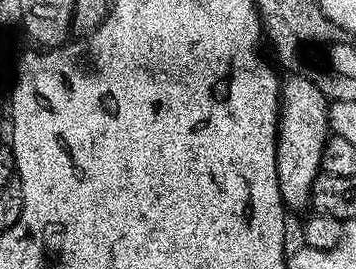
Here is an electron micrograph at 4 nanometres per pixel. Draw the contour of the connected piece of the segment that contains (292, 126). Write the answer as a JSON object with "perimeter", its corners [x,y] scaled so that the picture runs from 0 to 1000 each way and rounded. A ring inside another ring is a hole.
{"perimeter":[[[815,271],[789,312],[789,416],[778,446],[778,651],[784,714],[803,784],[846,781],[871,762],[879,688],[904,643],[907,550],[930,506],[924,480],[927,368],[874,297]]]}

